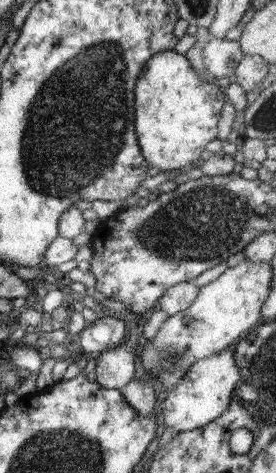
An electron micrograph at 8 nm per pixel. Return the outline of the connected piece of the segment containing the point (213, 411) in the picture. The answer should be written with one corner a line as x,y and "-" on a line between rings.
233,348
196,360
162,402
165,428
174,428
179,433
194,430
212,422
231,404
238,382
240,382
240,369
234,361

